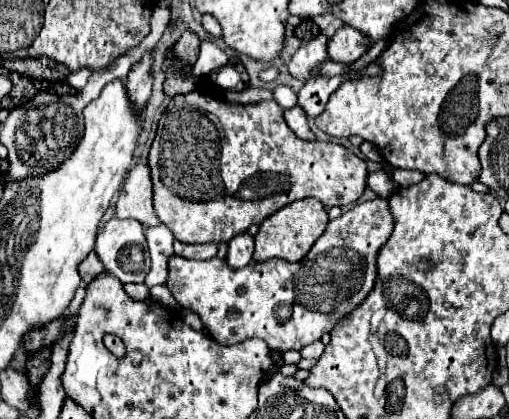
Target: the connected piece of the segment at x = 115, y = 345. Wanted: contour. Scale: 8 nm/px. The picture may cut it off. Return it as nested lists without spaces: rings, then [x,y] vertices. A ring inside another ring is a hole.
[[[106,334],[106,336],[104,336],[104,346],[106,346],[116,358],[124,358],[124,342],[122,342],[118,336]]]

